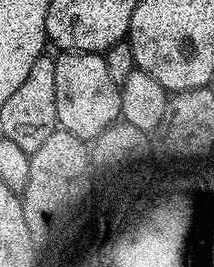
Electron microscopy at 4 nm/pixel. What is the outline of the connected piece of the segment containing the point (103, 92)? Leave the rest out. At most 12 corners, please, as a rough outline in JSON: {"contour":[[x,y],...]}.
{"contour":[[97,52],[54,57],[57,124],[94,142],[121,94]]}

